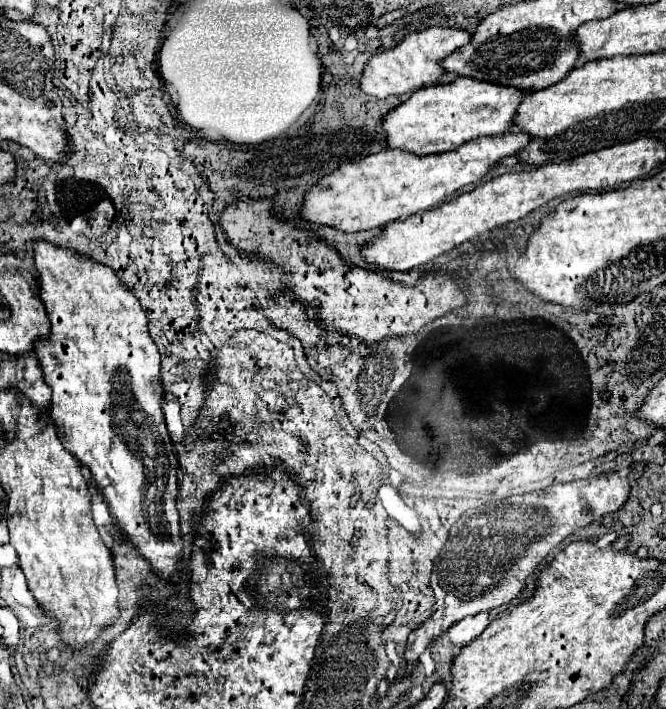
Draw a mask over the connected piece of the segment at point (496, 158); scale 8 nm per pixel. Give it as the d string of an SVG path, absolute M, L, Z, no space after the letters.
M507 132L503 136L489 136L489 138L477 138L453 152L441 152L441 154L429 154L425 158L417 158L417 154L405 154L403 150L381 150L377 154L371 154L357 162L345 162L335 172L325 176L317 186L305 194L305 202L301 208L301 216L309 222L327 224L343 232L359 232L359 230L371 230L377 226L385 226L393 220L403 220L411 214L425 212L453 196L457 190L461 190L467 184L481 182L503 158L517 154L531 142L531 134L525 132Z

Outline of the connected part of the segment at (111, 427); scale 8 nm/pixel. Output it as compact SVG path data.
M37 240L35 242L35 266L39 270L39 292L41 292L41 300L47 308L47 316L51 320L51 334L49 340L37 342L35 350L37 350L37 358L41 362L41 370L45 376L47 386L53 390L53 400L51 400L51 416L55 420L57 426L57 434L63 442L63 446L81 462L85 464L95 480L97 490L101 492L105 504L109 506L111 516L117 520L117 526L123 534L123 538L127 542L131 542L139 554L153 566L153 572L157 576L161 576L163 580L175 584L179 582L179 574L183 568L183 560L181 560L181 552L183 552L183 540L181 540L181 528L179 528L179 512L177 512L177 494L179 494L179 480L177 480L177 452L175 446L169 438L167 426L165 426L165 414L163 414L163 382L161 382L161 354L153 342L153 338L149 336L149 326L147 326L147 316L145 310L141 308L139 300L125 288L121 286L119 278L115 276L115 272L109 266L97 264L85 256L73 254L71 250L53 246L51 242L45 240Z

